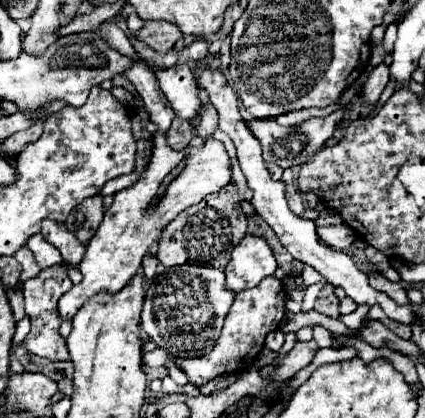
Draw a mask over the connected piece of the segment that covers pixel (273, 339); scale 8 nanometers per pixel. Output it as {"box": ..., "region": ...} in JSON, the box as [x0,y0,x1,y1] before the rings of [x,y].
{"box":[264,329,284,352],"region":[[[276,329],[276,331],[267,335],[264,346],[271,351],[278,352],[283,346],[284,341],[284,333],[280,329]]]}

